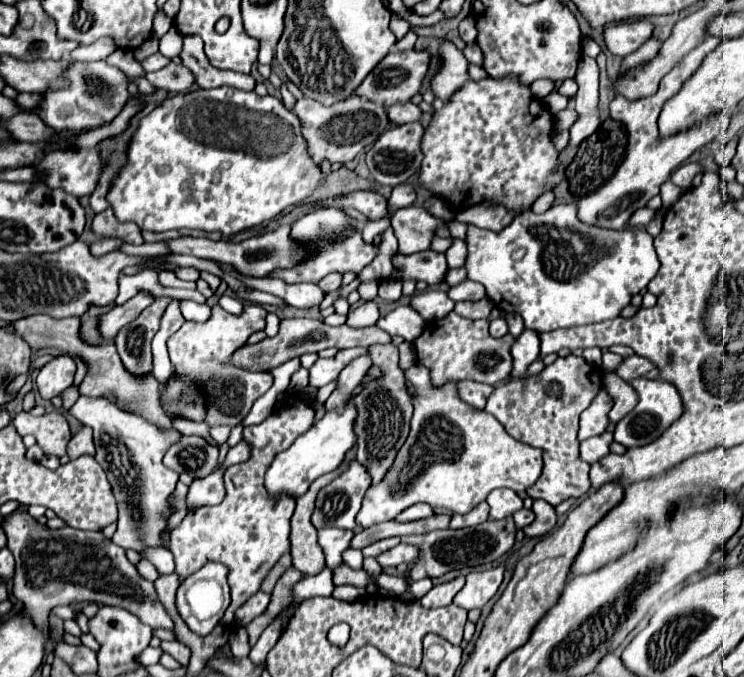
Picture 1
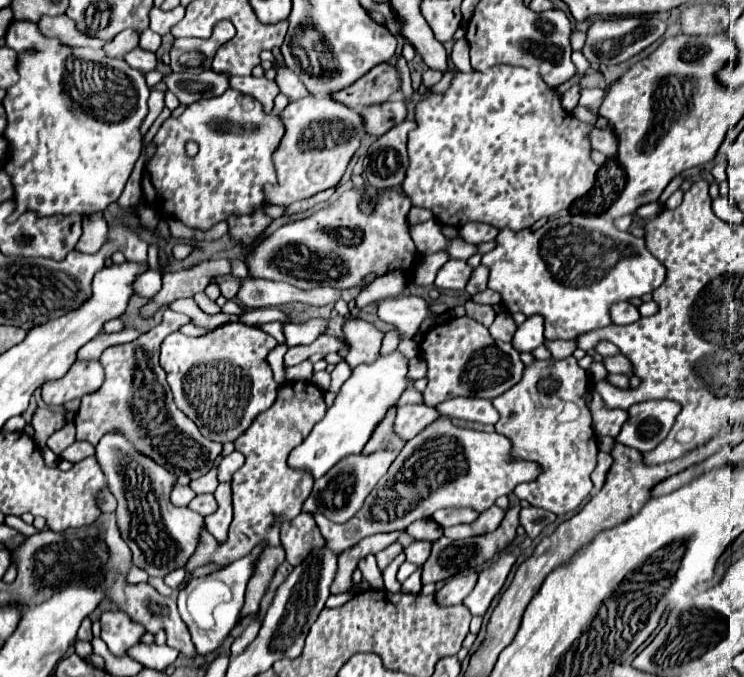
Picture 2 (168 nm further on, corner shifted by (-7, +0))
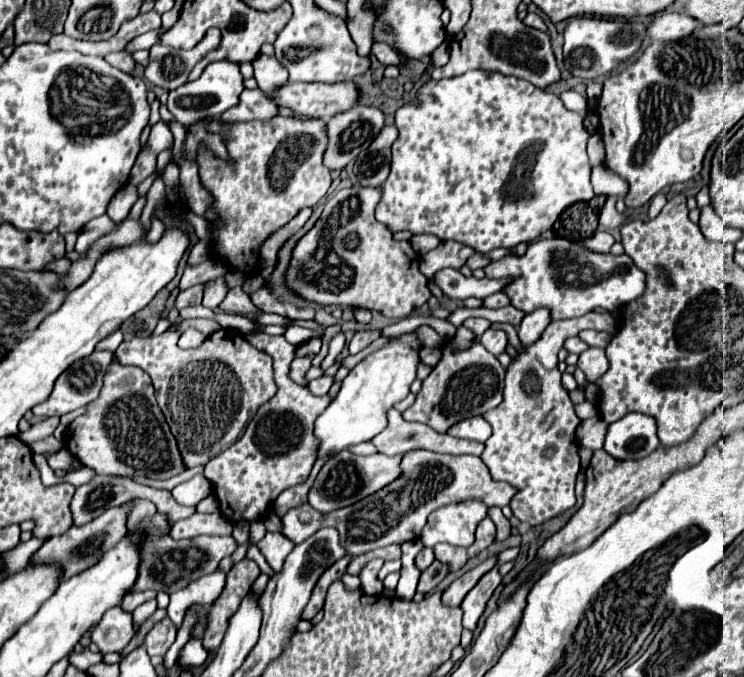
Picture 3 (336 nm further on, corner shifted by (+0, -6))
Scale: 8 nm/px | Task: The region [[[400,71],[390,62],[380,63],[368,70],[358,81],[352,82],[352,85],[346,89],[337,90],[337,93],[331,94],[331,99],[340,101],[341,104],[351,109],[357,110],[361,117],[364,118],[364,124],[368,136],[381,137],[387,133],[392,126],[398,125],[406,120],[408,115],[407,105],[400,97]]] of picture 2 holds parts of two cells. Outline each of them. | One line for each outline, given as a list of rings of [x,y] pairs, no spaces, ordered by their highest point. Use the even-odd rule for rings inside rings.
[[[390,62],[380,63],[346,89],[331,94],[331,99],[359,111],[369,105],[398,99],[401,95],[400,78],[398,67]]]
[[[398,98],[361,108],[358,112],[364,118],[367,135],[381,137],[392,129],[392,126],[406,120],[408,115],[406,106],[404,100]]]

